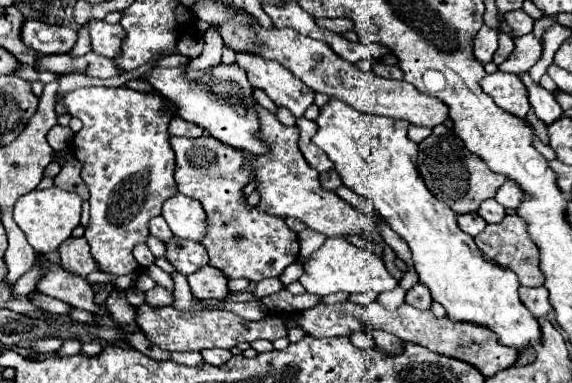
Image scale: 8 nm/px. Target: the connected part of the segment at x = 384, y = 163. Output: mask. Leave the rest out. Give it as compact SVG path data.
M331 99L321 107L315 123L319 131L313 143L335 163L343 185L365 197L375 213L409 245L419 281L429 287L433 301L441 303L451 319L483 325L499 335L499 343L523 351L531 347L531 339L541 337L537 319L517 295L517 277L509 269L487 261L473 237L459 229L453 209L435 199L425 187L415 163L419 145L407 137L407 121L367 115L339 99Z

